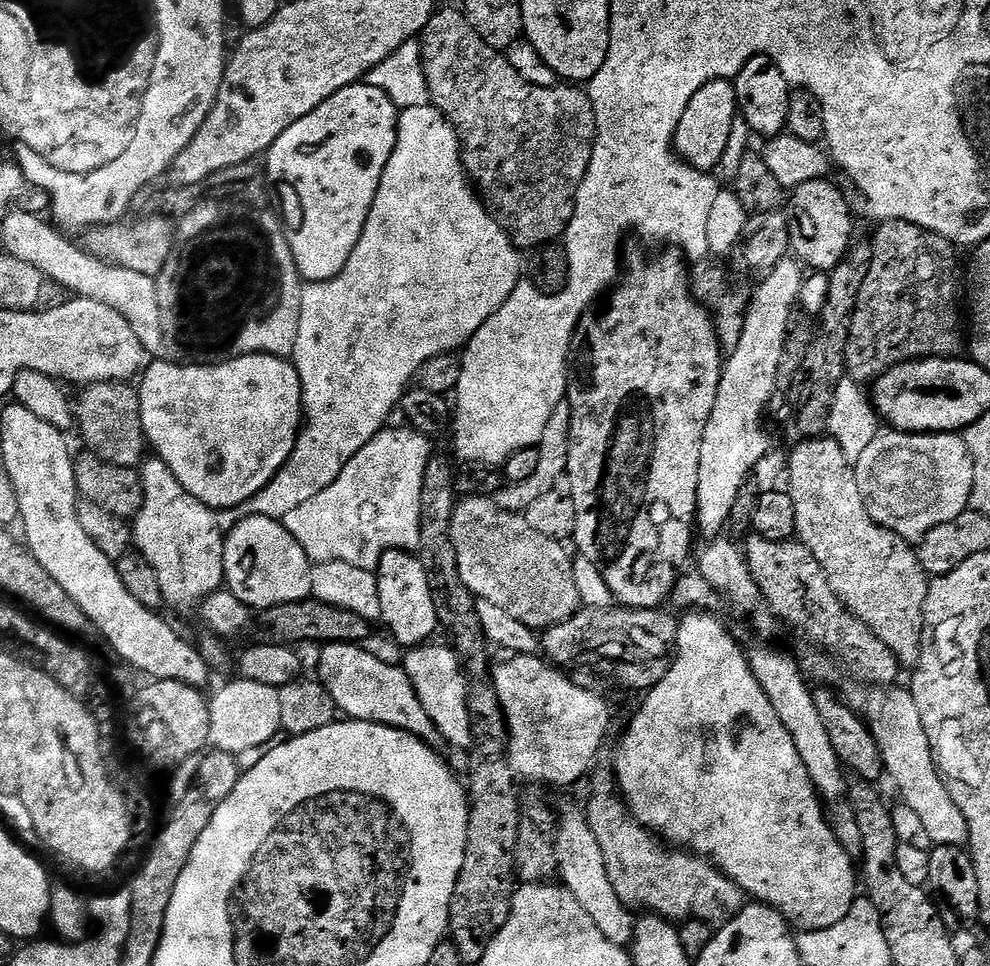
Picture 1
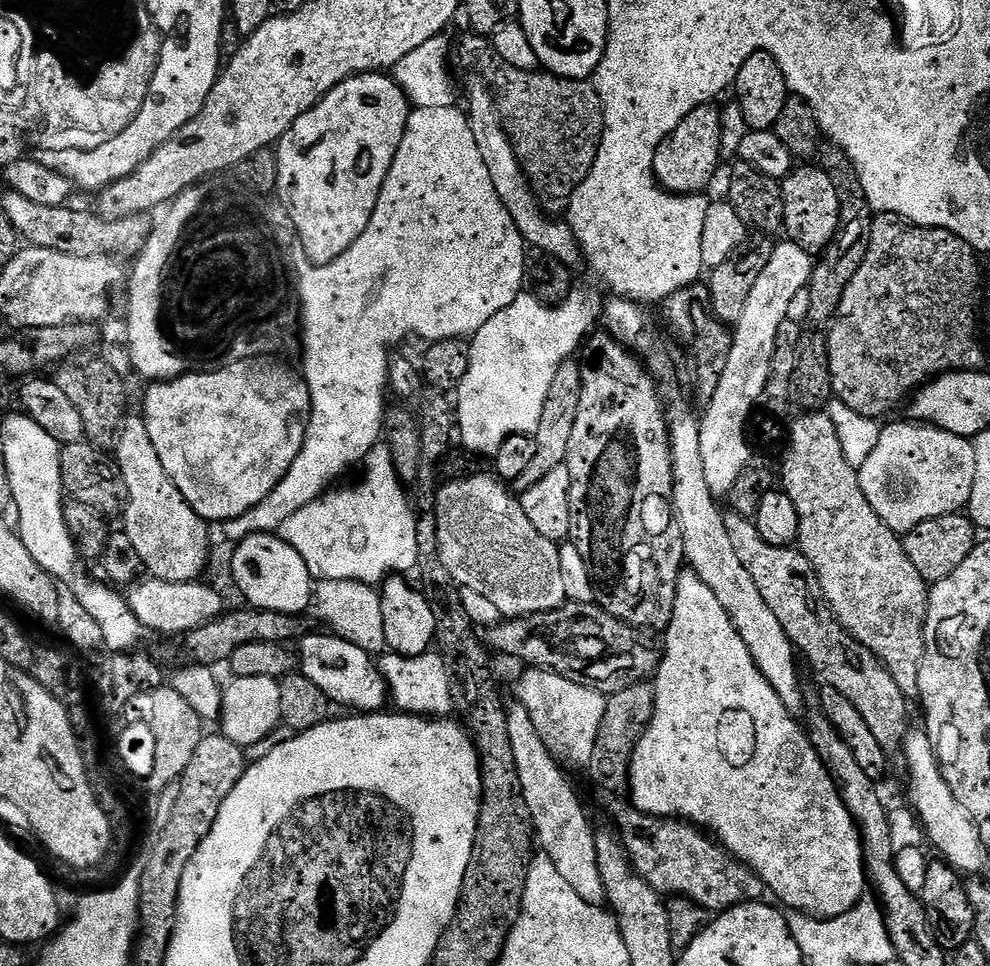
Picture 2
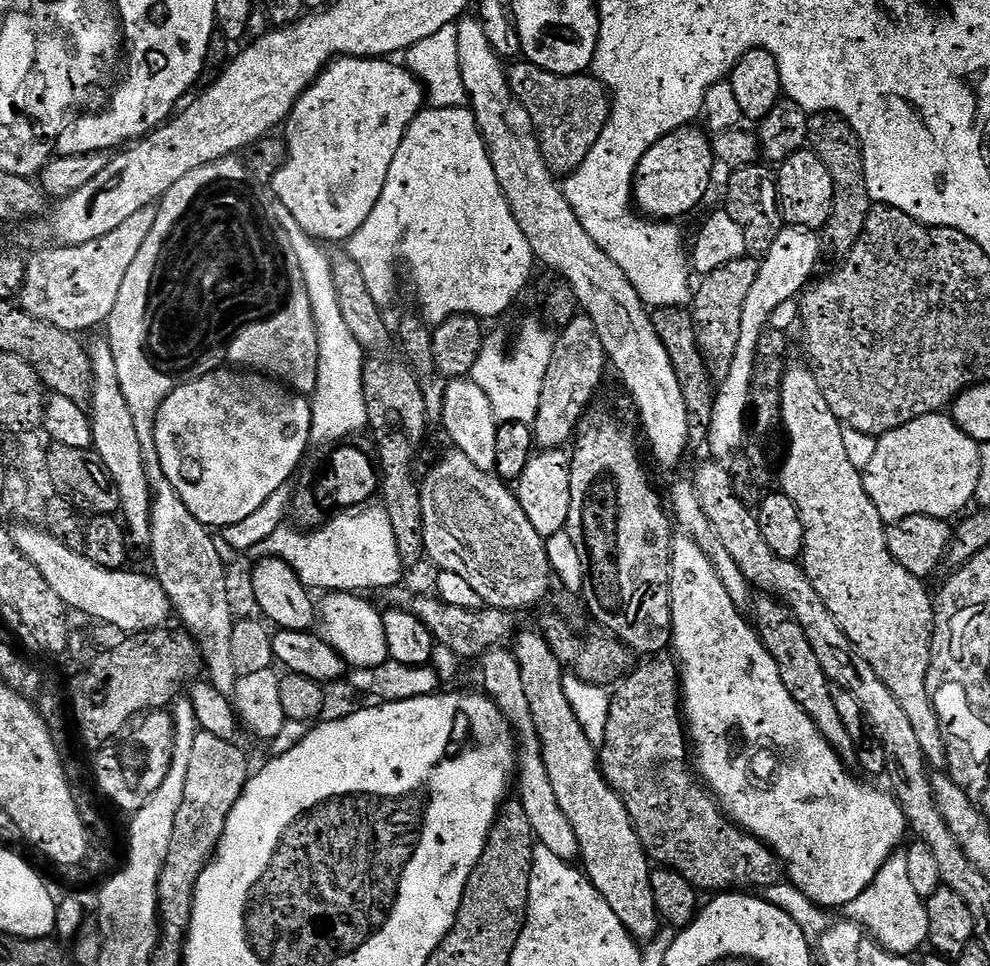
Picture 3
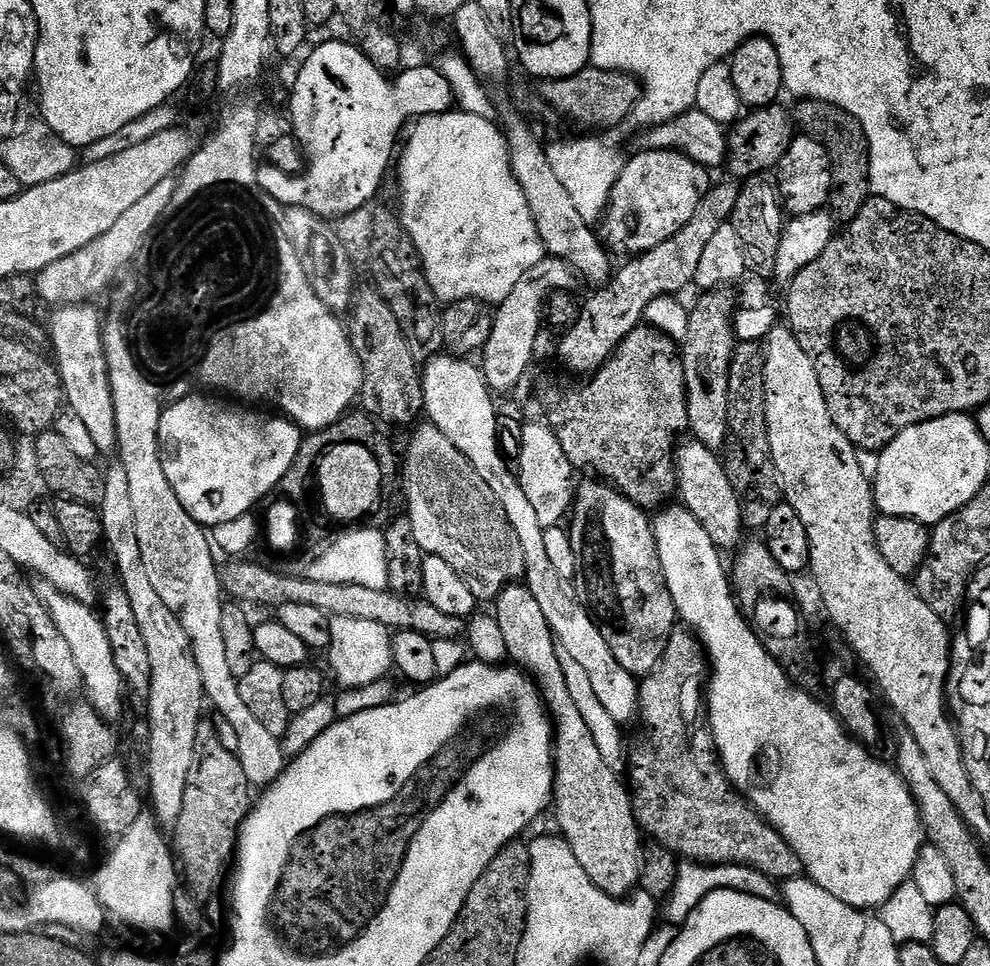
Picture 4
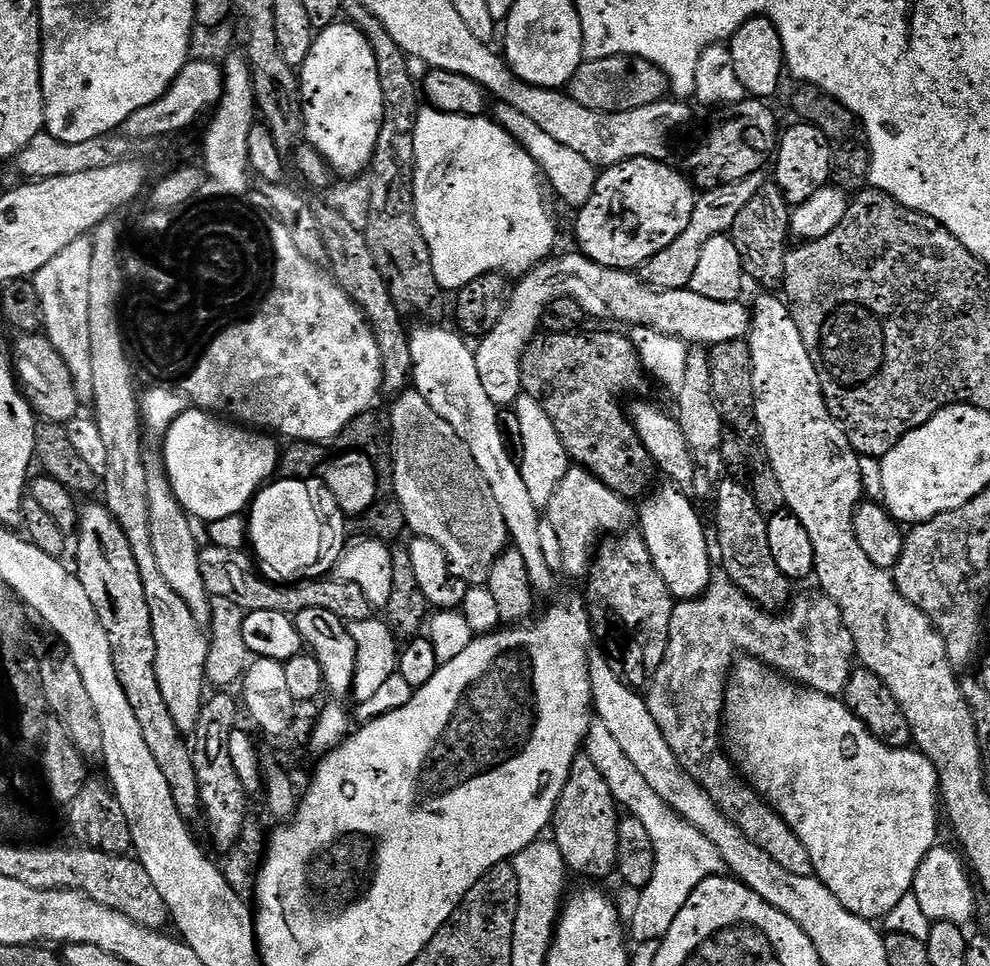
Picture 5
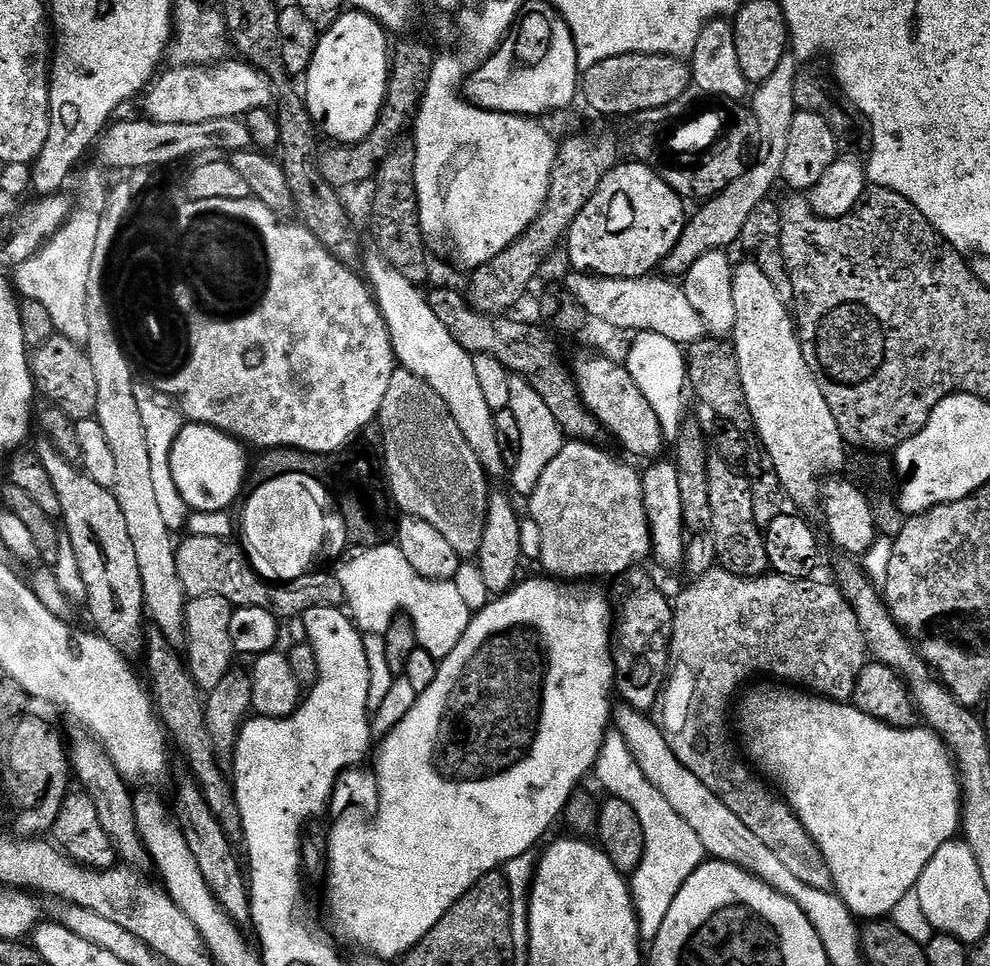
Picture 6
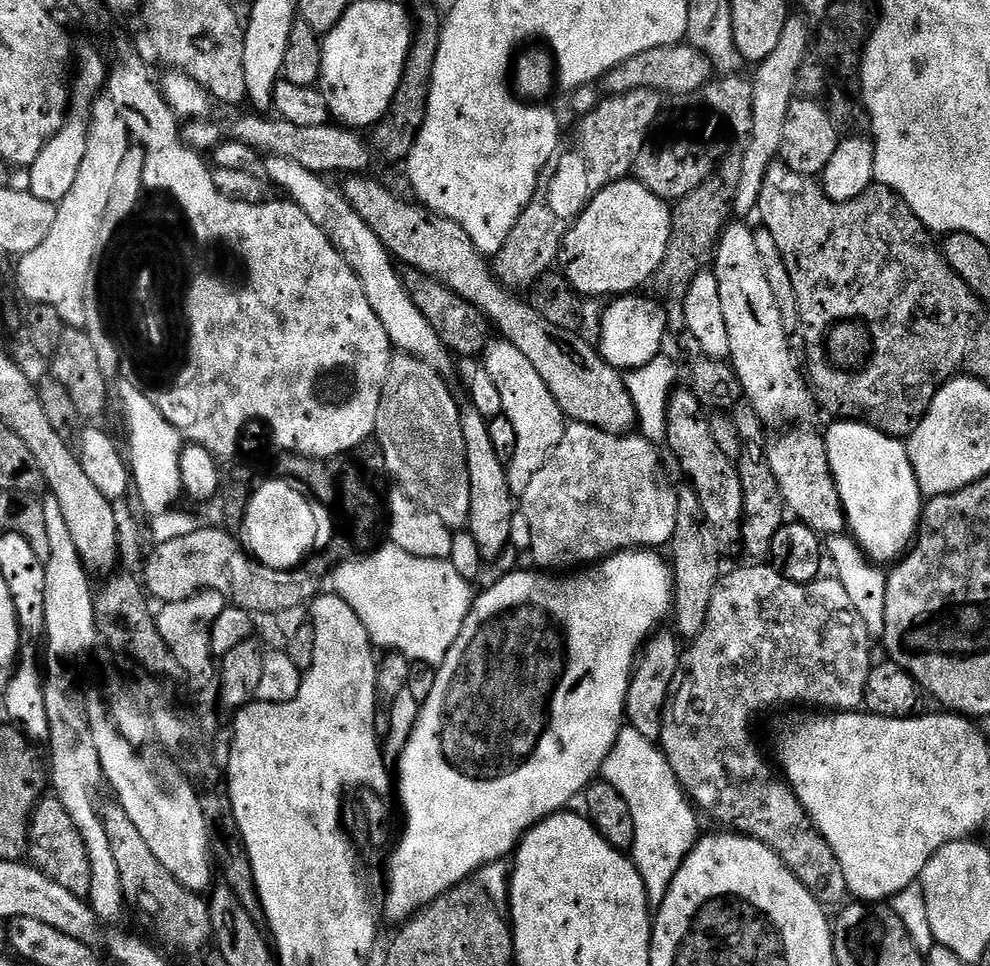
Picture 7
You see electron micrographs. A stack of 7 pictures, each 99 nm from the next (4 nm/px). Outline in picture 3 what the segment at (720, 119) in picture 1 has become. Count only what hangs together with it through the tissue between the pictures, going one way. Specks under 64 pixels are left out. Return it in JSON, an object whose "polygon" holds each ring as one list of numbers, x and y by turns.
{"polygon":[[700,126,674,130,646,150,634,185,635,207,645,217,657,222,676,222,681,219,679,216,694,211,703,202,712,184,712,167,717,167,718,161,712,154,709,133,696,127]]}

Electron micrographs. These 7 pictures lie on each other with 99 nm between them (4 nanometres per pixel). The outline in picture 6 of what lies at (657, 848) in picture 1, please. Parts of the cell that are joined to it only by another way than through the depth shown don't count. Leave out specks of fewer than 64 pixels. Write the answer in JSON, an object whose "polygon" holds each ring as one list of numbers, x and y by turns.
{"polygon":[[719,566,695,577,689,588,677,594,672,604,672,650,668,678,658,705,658,723,664,732,674,758,695,774,705,786,710,786,736,817,766,842,770,850,786,865,786,870,814,890,833,891,830,866,818,850,818,842,810,838,806,826,794,814,788,801,781,798,743,759,736,757,736,748,728,737,728,707,737,699,740,684,755,672,773,672,777,681,799,686,815,695,841,702,851,701,858,674,870,660,868,640,864,637,856,611,839,587,819,584,819,579,795,580,775,574,739,576]]}

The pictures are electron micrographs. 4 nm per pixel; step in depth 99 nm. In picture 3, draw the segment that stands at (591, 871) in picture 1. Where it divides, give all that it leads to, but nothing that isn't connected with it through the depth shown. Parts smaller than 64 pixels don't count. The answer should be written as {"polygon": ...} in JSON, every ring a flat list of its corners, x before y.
{"polygon":[[497,646,485,652,479,664,480,676,484,679,483,691,500,707,518,737,514,773,515,779,520,779,518,803,526,810,526,818,530,818,530,826,538,843,546,846,546,850,558,854,558,858,575,861,580,854,578,834,574,834,574,826,570,826,570,818,566,818,562,806,558,804,558,797,554,794,554,785,550,782,550,774,547,773,544,761,544,746,536,733,534,714,530,714,530,701,526,699,522,687,522,670,516,661,516,653,507,647]]}

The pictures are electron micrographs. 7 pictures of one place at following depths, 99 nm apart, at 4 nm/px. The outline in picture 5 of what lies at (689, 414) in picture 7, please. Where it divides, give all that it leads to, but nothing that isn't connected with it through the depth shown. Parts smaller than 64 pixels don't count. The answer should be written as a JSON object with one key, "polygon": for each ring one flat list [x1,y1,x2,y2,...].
{"polygon":[[736,478,727,479,721,482,720,489,716,492,714,540,715,543,716,540,720,543,720,556,724,559,722,571,732,579,734,586,741,588,760,607,783,609,793,595,794,584,781,574,778,566,774,566,765,513,756,507,756,499,747,483,740,484,744,482]]}

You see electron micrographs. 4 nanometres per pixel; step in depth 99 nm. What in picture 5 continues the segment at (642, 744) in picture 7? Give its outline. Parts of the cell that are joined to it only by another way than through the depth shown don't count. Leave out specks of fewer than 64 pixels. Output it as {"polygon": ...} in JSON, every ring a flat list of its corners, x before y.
{"polygon":[[593,722,588,727,588,737,582,745,583,751,598,766,598,774,606,778,610,786,610,794,615,798,617,805,628,807,631,815,637,816,646,826,650,834,650,842,654,842,654,874,650,882,646,882,644,888,639,889,638,910,630,917,630,936,636,944,644,944,647,940,657,942,664,939,664,936,674,926,674,918,686,906,690,894,706,878,721,875,725,871,722,854,718,854,718,846,710,842,697,828,690,826,679,816,676,811,668,807,668,803,646,783,646,778,638,774,634,762,626,758,622,746,618,746,617,740,612,737,610,730,599,722]]}

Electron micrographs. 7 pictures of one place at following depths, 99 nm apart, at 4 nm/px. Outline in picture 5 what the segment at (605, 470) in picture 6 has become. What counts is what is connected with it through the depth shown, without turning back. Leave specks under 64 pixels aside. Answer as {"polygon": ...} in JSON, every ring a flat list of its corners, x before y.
{"polygon":[[579,466,569,467,546,509,546,519,554,526,554,534,558,534,558,543,562,546,562,566,567,575,583,577,589,571,594,549,601,539,600,531,612,534,619,524,628,524,631,520,633,523,634,508,628,504,631,503,625,497,610,490,610,486,603,484,592,472]]}

